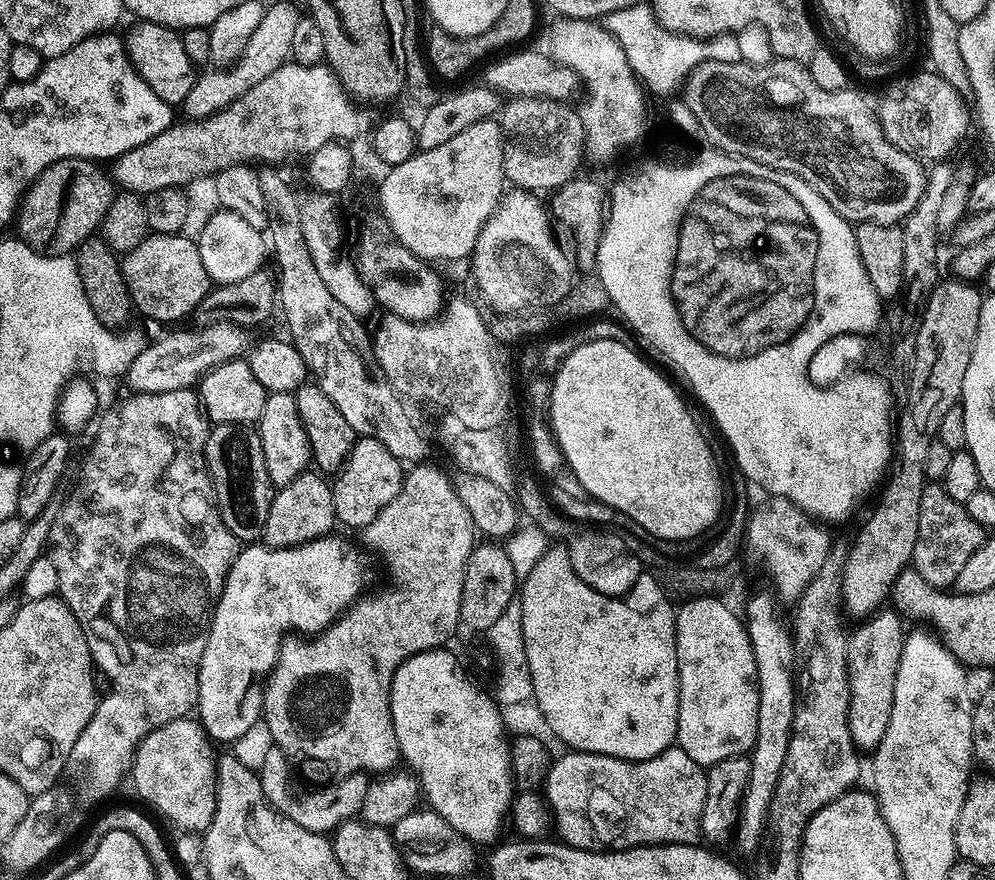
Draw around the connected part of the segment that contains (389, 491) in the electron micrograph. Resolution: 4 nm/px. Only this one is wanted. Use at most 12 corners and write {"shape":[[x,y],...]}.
{"shape":[[359,437],[332,484],[337,521],[368,527],[403,463]]}

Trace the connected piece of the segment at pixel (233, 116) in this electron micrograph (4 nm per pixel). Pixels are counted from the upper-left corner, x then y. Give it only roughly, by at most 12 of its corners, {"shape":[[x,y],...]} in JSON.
{"shape":[[327,63],[278,66],[223,112],[115,157],[147,194],[356,140]]}

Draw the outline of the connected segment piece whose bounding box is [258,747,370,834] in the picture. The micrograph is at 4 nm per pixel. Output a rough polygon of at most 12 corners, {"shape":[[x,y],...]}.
{"shape":[[274,747],[258,771],[269,804],[311,832],[360,816],[369,773],[307,788]]}

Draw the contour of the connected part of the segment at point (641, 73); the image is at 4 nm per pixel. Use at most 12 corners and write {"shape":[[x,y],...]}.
{"shape":[[648,2],[602,27],[636,79],[671,97],[702,62],[741,62],[735,34],[672,32]]}

